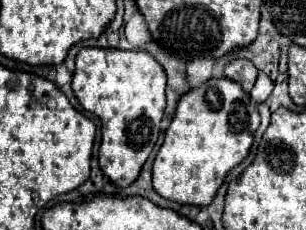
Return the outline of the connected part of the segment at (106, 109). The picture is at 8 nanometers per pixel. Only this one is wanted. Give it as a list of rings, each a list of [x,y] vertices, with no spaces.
[[[83,47],[75,59],[71,87],[81,107],[101,119],[101,171],[117,187],[131,185],[161,131],[165,113],[165,69],[147,51]]]

